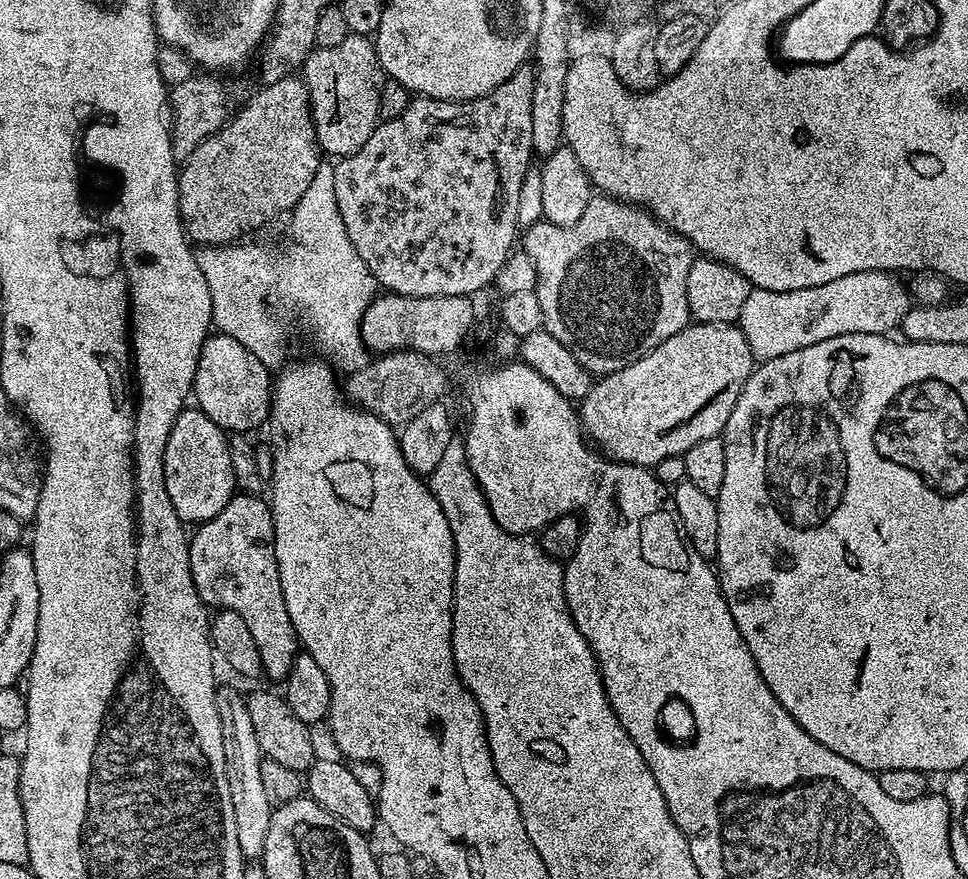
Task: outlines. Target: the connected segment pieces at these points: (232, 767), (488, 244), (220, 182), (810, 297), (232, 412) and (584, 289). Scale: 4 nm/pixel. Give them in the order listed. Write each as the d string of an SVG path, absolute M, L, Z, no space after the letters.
M217 687L216 705L222 726L222 754L226 758L226 782L230 782L230 802L234 802L234 827L238 834L238 846L245 861L256 862L263 857L266 846L266 830L270 830L270 818L274 806L266 798L262 786L260 762L262 753L258 746L258 734L254 734L254 722L250 722L248 701L232 688Z
M528 66L520 67L510 79L502 82L502 86L490 90L490 94L473 100L431 100L429 96L412 98L400 117L376 125L374 134L366 138L366 146L362 146L353 156L341 156L335 161L334 198L338 198L338 214L342 214L342 222L346 222L346 234L350 234L354 250L358 250L358 258L370 266L370 274L374 274L381 289L414 298L472 298L475 292L482 291L487 284L489 287L495 281L498 270L502 270L514 251L512 243L518 240L518 194L522 194L522 182L530 170L531 164L528 163L534 160L530 138L530 98L534 98L534 71Z
M296 74L283 76L278 82L257 89L241 106L237 116L235 113L213 136L207 136L198 150L179 165L180 221L193 245L228 246L247 237L244 236L247 232L270 223L275 216L291 213L322 163L320 143L312 121L312 103L303 79Z
M859 272L834 278L834 282L826 282L826 286L810 286L806 290L775 292L753 288L750 298L746 298L746 303L742 305L738 326L750 346L753 357L760 362L790 354L790 350L802 350L802 346L814 346L814 342L826 342L826 338L838 338L842 334L883 336L899 325L901 318L914 304L905 281L903 284L900 280L903 279L899 275L890 272Z
M216 332L209 335L208 341L202 346L202 354L198 358L198 370L194 374L191 395L194 397L195 407L210 418L218 427L228 434L252 434L256 427L263 425L268 419L268 412L272 408L272 386L274 380L270 370L242 342L234 342L226 334Z
M603 194L593 195L586 210L582 210L582 218L578 218L578 222L574 222L574 226L565 228L554 226L543 218L536 224L527 225L522 232L522 250L530 258L530 262L534 262L536 271L534 291L540 303L540 323L543 331L554 334L554 338L558 338L558 342L562 342L562 346L566 346L566 350L570 350L570 354L574 354L574 358L578 358L578 362L582 362L582 366L586 366L586 370L597 377L609 376L614 370L622 370L622 366L630 366L630 362L638 362L638 358L642 358L650 350L654 350L654 346L666 342L666 338L678 334L678 330L682 330L690 322L686 302L686 277L690 275L694 249L686 237L680 236L672 228L667 228L652 213L645 212L643 208L635 204L629 204Z

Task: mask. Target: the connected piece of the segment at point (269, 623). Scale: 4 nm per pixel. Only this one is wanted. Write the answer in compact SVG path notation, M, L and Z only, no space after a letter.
M256 494L233 495L222 514L214 514L191 533L190 574L205 606L229 608L246 621L262 658L263 675L280 682L298 654L298 641L278 578L272 510L267 499L260 499L264 498Z

